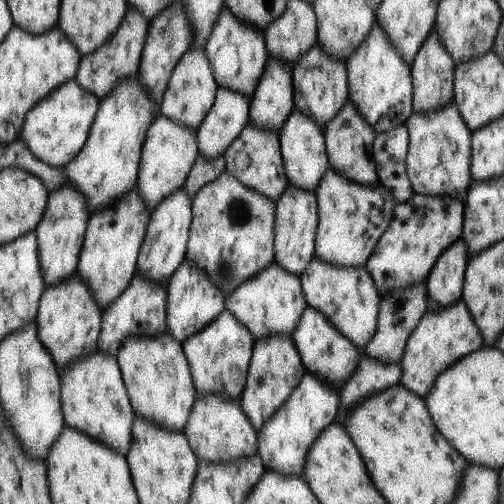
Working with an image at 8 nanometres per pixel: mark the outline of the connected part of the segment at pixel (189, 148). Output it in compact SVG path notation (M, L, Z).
M162 114L148 127L140 158L139 174L136 188L147 208L152 212L158 204L174 191L183 188L192 165L198 158L198 141L196 132L188 126L182 126Z

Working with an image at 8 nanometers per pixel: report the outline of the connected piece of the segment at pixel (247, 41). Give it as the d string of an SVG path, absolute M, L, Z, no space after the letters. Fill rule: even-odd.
M224 2L222 10L218 14L218 20L214 22L214 28L206 40L204 51L206 58L210 61L210 66L212 66L214 80L218 84L218 88L222 86L222 88L228 88L234 92L242 92L250 98L254 96L260 76L264 74L264 68L268 62L265 30L256 28L254 24L246 24L246 22L238 20Z

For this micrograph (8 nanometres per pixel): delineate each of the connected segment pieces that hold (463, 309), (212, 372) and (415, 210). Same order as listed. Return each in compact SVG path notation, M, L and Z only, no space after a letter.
M462 298L448 307L443 307L437 311L428 311L422 316L407 341L401 359L403 374L400 383L404 384L407 390L414 390L416 394L424 396L428 392L428 388L432 386L434 378L444 368L448 368L458 358L463 358L468 352L479 350L484 344L479 327Z
M226 308L206 327L190 335L182 347L190 364L198 396L204 393L222 393L232 399L240 398L245 388L254 342L254 336L247 326Z
M418 195L413 196L406 203L398 203L394 210L394 219L390 227L376 244L376 249L368 258L365 268L374 278L374 283L381 296L390 289L401 288L427 279L436 260L457 239L463 236L465 200L456 195Z

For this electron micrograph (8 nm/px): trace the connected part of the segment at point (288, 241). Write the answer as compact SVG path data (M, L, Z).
M292 184L277 199L275 225L275 260L287 272L301 275L315 256L316 232L319 224L319 203L314 191L306 191Z

